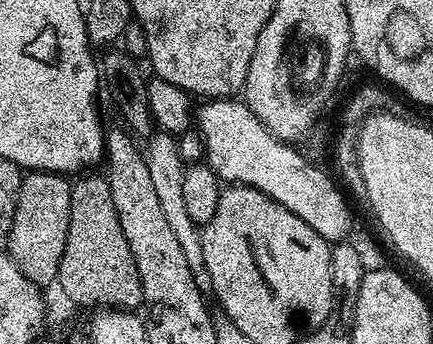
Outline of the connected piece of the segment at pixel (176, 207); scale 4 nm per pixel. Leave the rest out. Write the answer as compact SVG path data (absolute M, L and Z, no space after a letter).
M155 132L146 139L146 142L145 157L149 176L153 180L153 188L157 192L157 200L163 209L165 221L168 222L170 230L177 235L177 244L181 244L181 248L185 252L185 261L189 264L189 272L193 272L193 280L197 284L197 288L204 292L210 291L211 277L209 276L209 268L205 268L201 230L193 220L189 220L189 212L185 212L185 172L187 166L185 161L183 162L182 156L175 151L176 139L172 135Z

